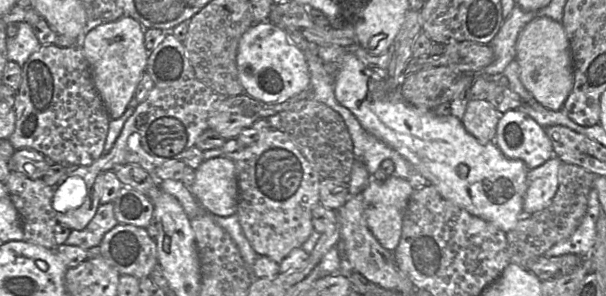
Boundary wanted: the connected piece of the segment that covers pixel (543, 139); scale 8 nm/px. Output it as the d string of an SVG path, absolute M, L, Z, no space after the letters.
M509 110L501 115L495 144L505 157L522 160L529 170L555 156L545 128L519 110Z

